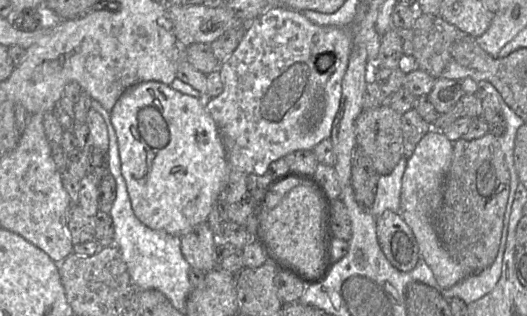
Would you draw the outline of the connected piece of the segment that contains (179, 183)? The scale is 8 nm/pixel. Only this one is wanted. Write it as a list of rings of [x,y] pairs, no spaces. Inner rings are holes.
[[[148,81],[139,83],[127,89],[118,99],[111,111],[111,123],[117,136],[121,172],[126,182],[133,212],[141,223],[155,231],[165,232],[174,236],[183,236],[187,234],[197,225],[207,222],[216,200],[218,200],[224,193],[230,167],[217,126],[205,108],[204,97],[205,96],[202,98],[195,98],[182,94],[164,83]]]

